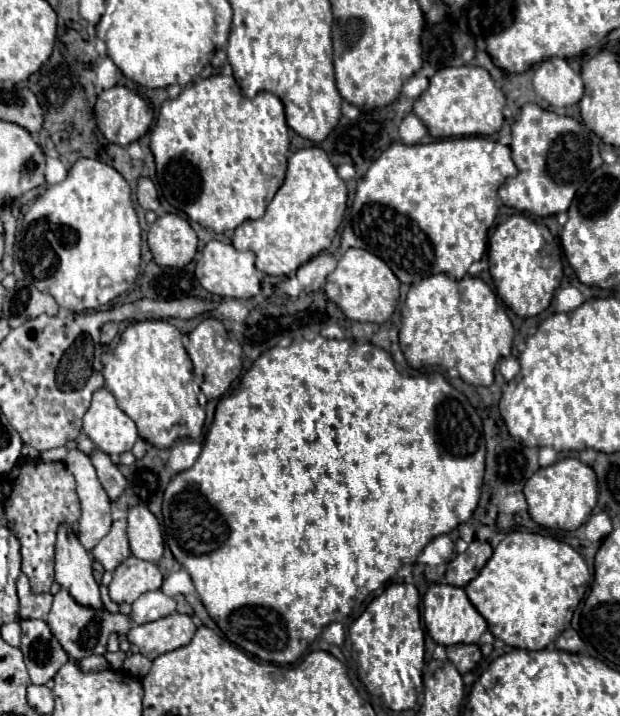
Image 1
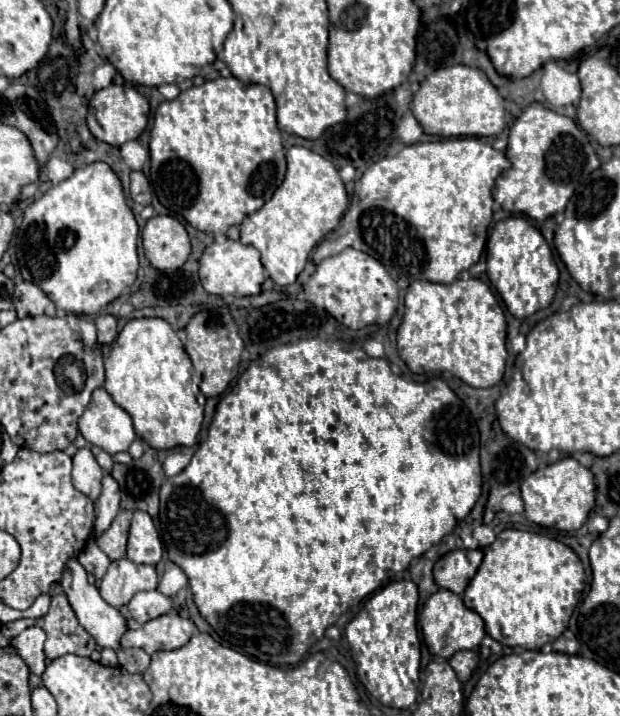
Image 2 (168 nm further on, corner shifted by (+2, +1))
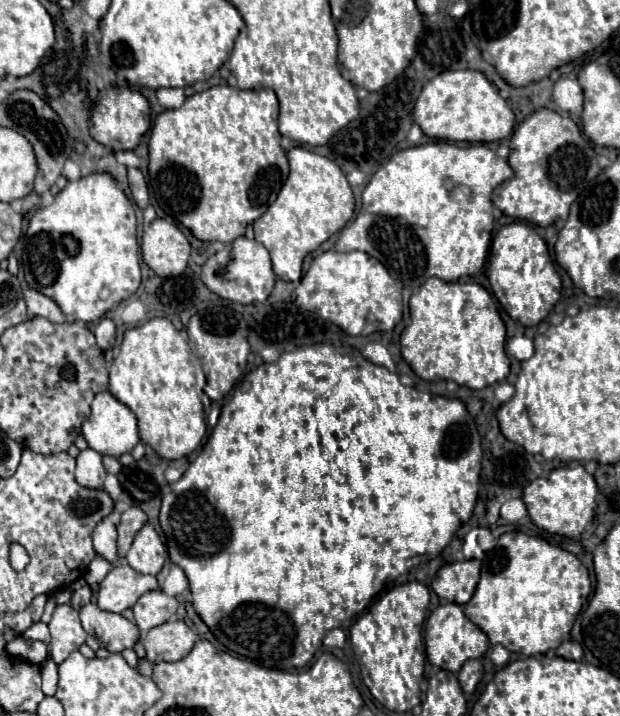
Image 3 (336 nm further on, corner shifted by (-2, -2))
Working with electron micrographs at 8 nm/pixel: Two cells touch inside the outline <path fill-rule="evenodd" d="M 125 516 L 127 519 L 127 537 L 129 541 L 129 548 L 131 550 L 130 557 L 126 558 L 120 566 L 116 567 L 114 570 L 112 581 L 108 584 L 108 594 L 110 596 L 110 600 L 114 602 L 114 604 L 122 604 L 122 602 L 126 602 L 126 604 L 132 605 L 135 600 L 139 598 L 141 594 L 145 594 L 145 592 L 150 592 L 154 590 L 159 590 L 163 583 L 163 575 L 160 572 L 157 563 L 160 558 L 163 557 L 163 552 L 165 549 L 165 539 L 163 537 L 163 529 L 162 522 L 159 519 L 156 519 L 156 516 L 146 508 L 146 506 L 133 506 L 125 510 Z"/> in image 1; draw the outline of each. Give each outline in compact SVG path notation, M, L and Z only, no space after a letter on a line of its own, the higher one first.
M141 505L125 510L125 516L131 555L158 563L165 549L161 520L156 519L146 506Z
M130 555L114 570L112 581L108 584L108 594L114 604L126 602L132 605L141 594L159 590L163 579L157 563Z

